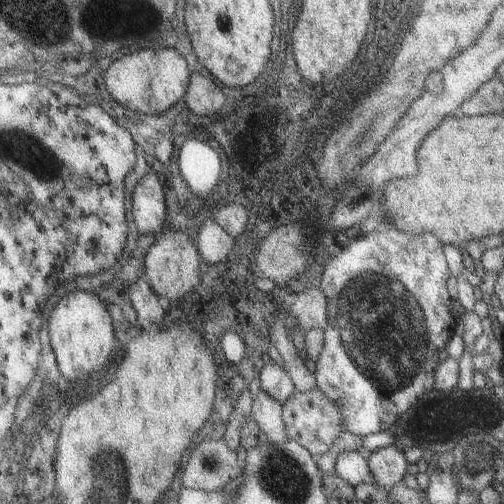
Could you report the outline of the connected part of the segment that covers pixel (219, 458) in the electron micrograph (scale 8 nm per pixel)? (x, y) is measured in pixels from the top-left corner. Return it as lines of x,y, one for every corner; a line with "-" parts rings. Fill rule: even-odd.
201,440
197,446
193,446
187,452
185,464
179,468
177,475
179,477
179,484
186,489
193,489
196,491
211,492
219,491
230,480
233,480
239,475
241,469
237,466
236,452
229,450
222,440

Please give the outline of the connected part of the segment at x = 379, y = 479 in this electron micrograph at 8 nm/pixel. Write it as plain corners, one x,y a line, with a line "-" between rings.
392,445
376,449
366,462
374,484
387,490
400,483
406,473
403,451
395,449

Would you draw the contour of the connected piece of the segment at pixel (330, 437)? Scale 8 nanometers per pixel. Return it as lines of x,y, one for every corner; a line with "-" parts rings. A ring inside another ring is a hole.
315,387
307,392
291,393
280,408
280,418
284,424
286,438
305,448
305,451
313,457
324,454
337,436
342,433
342,421
338,407

